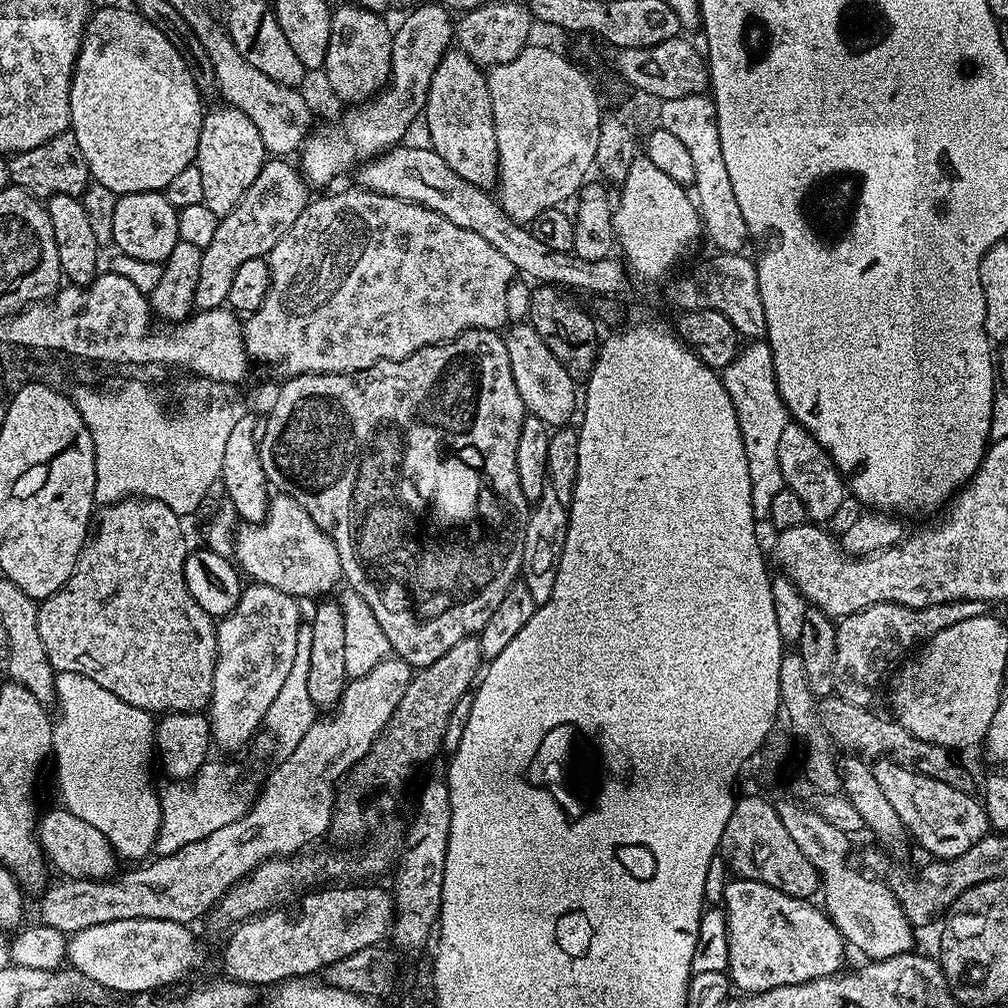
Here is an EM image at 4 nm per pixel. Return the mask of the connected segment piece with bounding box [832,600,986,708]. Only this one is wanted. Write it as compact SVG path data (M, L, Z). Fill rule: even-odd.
M983 600L942 602L938 606L925 608L882 602L866 606L849 616L839 617L832 683L835 695L850 702L850 706L868 708L876 696L876 687L883 682L884 675L891 670L892 664L899 665L913 649L923 645L929 636L946 630L946 626L954 626L954 622L962 622L966 618L978 618L985 615L985 612L986 604Z

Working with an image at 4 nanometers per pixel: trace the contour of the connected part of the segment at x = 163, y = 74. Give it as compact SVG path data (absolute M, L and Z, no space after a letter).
M97 7L93 11L88 18L87 26L84 28L84 37L80 39L80 52L76 56L76 68L72 72L72 85L70 86L70 118L72 122L70 130L74 134L78 146L82 146L82 158L86 158L88 175L95 183L106 186L106 190L115 192L117 197L135 192L163 192L180 171L186 170L186 166L194 163L198 150L198 134L202 130L205 111L205 101L201 97L196 80L190 74L182 54L170 42L170 38L166 38L166 34L162 34L162 30L158 30L156 24L133 9L131 12L128 8Z

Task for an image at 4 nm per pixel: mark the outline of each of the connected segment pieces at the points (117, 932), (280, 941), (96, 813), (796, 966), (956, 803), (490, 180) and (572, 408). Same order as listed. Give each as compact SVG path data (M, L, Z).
M119 919L99 923L71 935L67 941L67 961L73 968L116 994L150 992L180 981L198 969L206 958L192 928L169 919Z
M340 886L309 891L303 897L305 900L296 917L280 912L284 910L269 910L235 925L224 948L223 975L239 984L279 986L285 980L315 977L312 976L315 972L316 975L323 973L326 966L344 960L358 950L375 949L375 944L392 931L391 891L387 887L336 887Z
M60 674L56 677L56 700L60 704L60 720L55 721L52 730L52 750L51 755L56 756L56 784L60 787L60 796L63 807L67 808L78 818L82 818L86 822L90 822L90 826L98 826L98 830L102 830L102 834L106 834L106 838L112 844L112 851L117 857L128 860L136 860L132 862L140 862L145 859L144 855L150 853L156 847L156 838L160 830L160 808L157 789L152 786L152 772L148 769L148 763L153 763L154 756L154 716L153 713L143 712L140 708L130 706L126 702L122 702L122 698L118 698L114 694L110 694L110 690L106 690L102 686L98 686L98 682L94 682L88 676L73 676L71 674Z
M732 878L727 881L724 892L724 900L722 907L728 918L728 966L727 975L730 977L731 983L736 984L741 993L749 992L765 992L766 990L774 990L783 984L801 984L802 982L810 982L817 980L823 976L837 975L845 967L844 964L844 948L846 949L846 941L840 931L834 926L834 922L824 911L823 907L812 905L811 899L799 900L790 894L782 894L782 890L774 890L774 886L766 886L757 880L742 880Z
M891 758L875 761L871 769L890 806L894 806L898 818L902 818L907 835L911 839L913 836L929 852L929 857L937 860L958 858L958 854L966 854L974 842L989 835L988 815L975 795L954 790L954 786L946 786L946 782L926 778L926 774L906 770L906 766Z
M450 50L438 62L430 82L428 101L422 113L423 123L428 123L427 143L458 174L474 186L485 190L497 187L500 174L498 134L494 130L494 114L485 69L464 52Z
M529 322L513 323L507 329L504 341L506 342L506 350L510 354L510 370L514 370L514 386L518 386L518 394L522 394L522 402L525 409L531 415L542 418L542 422L546 422L550 426L567 425L571 421L568 419L575 412L577 415L578 392L576 396L577 381L566 370L566 366L550 352L549 347L542 342L542 338L538 336L538 332L534 330L534 326Z

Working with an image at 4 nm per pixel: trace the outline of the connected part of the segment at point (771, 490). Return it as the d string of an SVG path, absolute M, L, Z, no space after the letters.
M728 384L724 387L736 407L738 426L742 430L742 442L746 446L746 466L750 466L750 490L757 521L767 521L774 497L786 486L782 470L778 466L778 442L782 430L790 422L788 407L778 394L778 386L772 384Z

